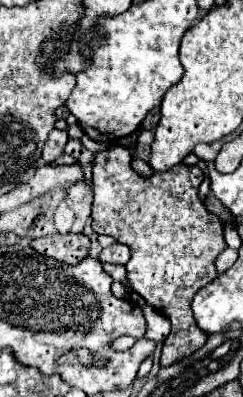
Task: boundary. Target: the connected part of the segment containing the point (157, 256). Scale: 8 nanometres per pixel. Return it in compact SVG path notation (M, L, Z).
M109 147L99 151L93 161L93 231L101 235L111 235L119 243L127 243L131 249L131 259L127 261L127 279L133 289L155 309L161 309L169 317L173 329L165 339L161 365L171 365L181 357L191 355L195 349L203 347L207 335L197 327L191 311L191 301L199 289L217 277L215 259L227 247L223 239L223 223L217 215L207 211L197 195L197 187L203 181L203 171L193 165L179 163L169 171L155 173L151 177L141 177L131 167L131 153L125 147Z

